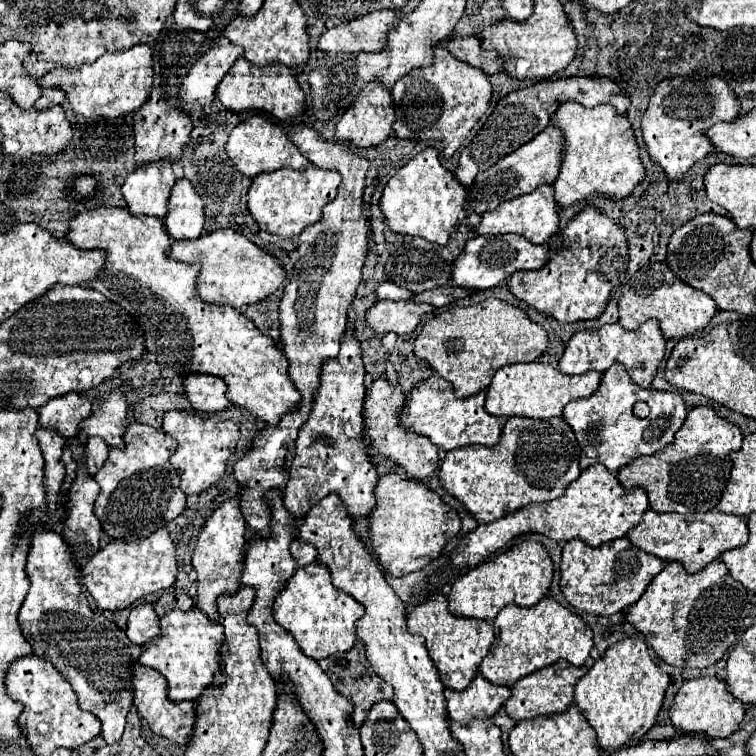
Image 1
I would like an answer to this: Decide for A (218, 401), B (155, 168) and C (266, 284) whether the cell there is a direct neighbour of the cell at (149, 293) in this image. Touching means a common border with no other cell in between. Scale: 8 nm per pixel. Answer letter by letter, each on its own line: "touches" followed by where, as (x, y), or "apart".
A: touches (214, 375)
B: touches (143, 214)
C: touches (197, 280)

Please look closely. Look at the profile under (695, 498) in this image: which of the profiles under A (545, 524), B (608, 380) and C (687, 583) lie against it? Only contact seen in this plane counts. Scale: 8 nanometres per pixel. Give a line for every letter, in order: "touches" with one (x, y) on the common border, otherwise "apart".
A: touches (633, 487)
B: touches (661, 448)
C: apart

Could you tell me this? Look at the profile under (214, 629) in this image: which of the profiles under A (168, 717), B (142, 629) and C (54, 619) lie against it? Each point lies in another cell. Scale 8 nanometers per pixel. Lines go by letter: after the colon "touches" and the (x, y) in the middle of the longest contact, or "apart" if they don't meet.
A: touches (167, 683)
B: touches (156, 635)
C: touches (140, 655)

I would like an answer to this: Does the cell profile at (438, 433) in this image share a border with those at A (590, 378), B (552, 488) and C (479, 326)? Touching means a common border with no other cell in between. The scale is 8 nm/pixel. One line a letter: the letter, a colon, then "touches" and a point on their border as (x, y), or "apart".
A: touches (488, 411)
B: touches (481, 444)
C: touches (453, 387)

